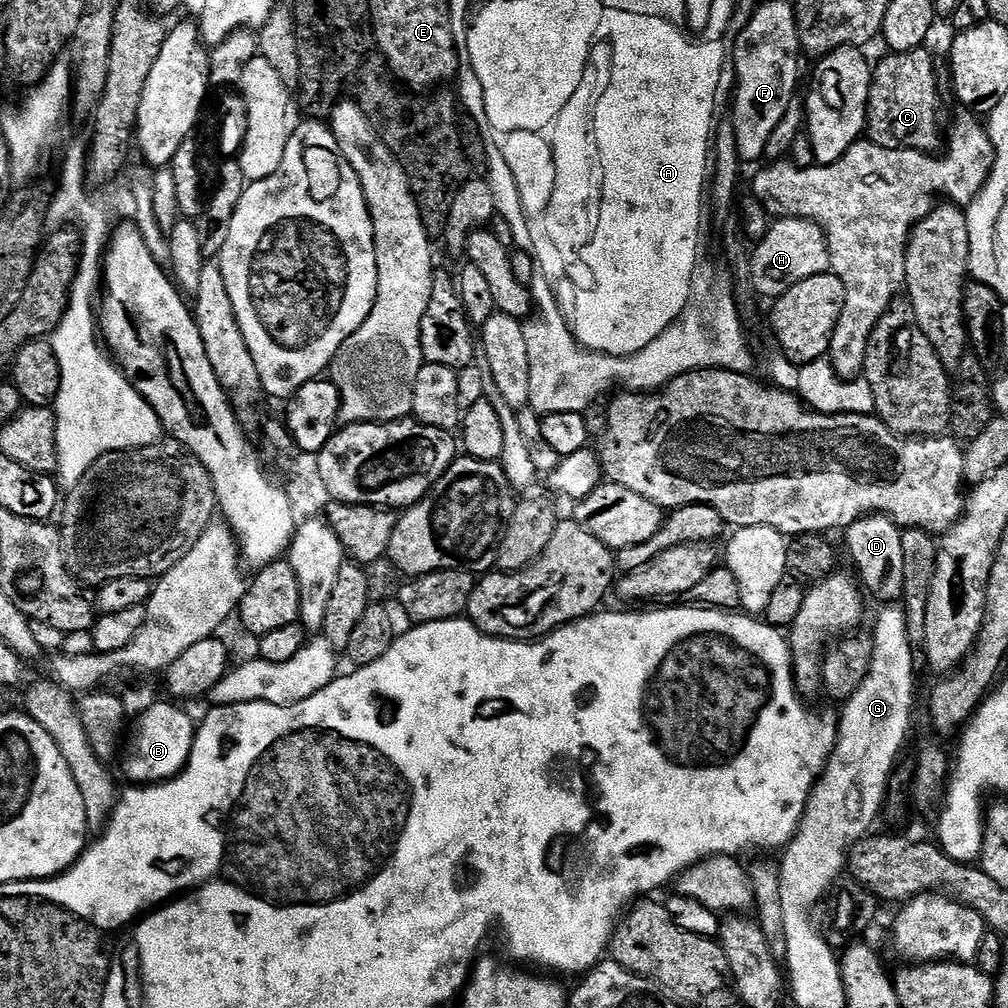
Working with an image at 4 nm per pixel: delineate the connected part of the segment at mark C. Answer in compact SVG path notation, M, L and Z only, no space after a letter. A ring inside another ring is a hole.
M920 47L914 49L912 52L897 52L895 54L888 54L884 61L879 65L878 63L872 69L872 85L870 86L870 94L868 95L868 122L866 129L867 139L871 140L873 144L882 146L883 148L903 148L905 150L924 150L927 149L929 153L936 154L942 148L942 136L940 140L940 88L936 85L936 64L932 61L932 56L927 52L927 47Z

